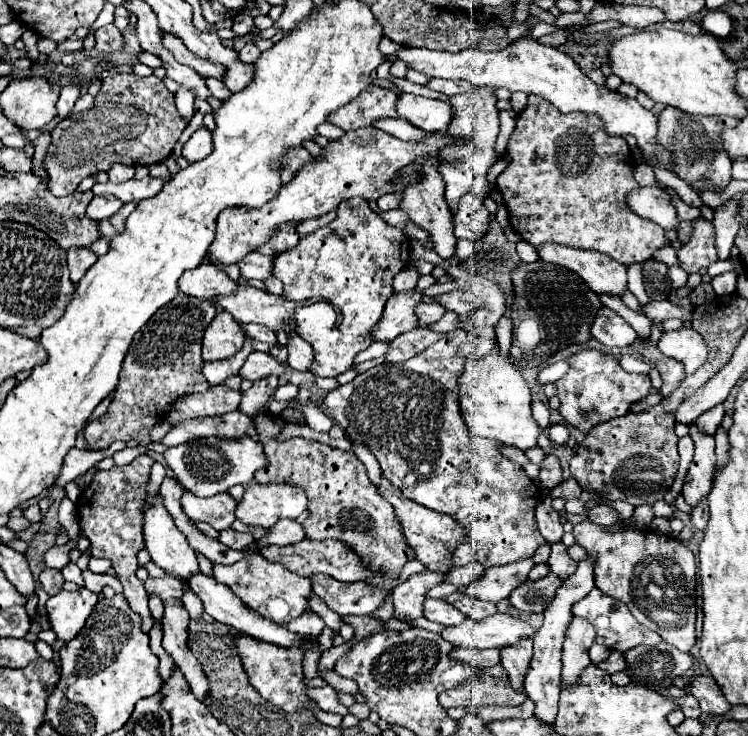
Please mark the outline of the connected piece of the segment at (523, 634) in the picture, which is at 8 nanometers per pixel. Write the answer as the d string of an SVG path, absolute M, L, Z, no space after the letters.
M494 614L482 622L464 620L460 626L446 628L442 636L456 644L466 648L504 648L514 646L522 638L534 638L536 628L528 622L510 616L510 614Z

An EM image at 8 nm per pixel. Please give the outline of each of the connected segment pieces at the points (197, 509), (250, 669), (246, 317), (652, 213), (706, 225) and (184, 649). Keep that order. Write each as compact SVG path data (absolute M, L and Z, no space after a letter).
M186 492L180 504L190 518L206 522L216 530L228 530L236 520L236 500L226 492L212 498L198 498L192 492Z
M238 636L238 654L244 662L244 670L250 676L250 684L260 692L260 696L276 706L280 706L284 712L294 714L294 712L306 712L308 704L312 702L310 696L306 694L310 686L304 682L304 650L300 648L284 648L284 646L274 646L260 642L256 638L246 638Z
M240 286L236 294L220 296L220 308L228 310L240 324L262 324L270 330L296 332L294 312L308 302L286 302L284 296L274 296L252 286Z
M636 188L628 194L626 202L636 214L660 224L664 230L680 230L680 218L668 192L660 188Z
M696 222L694 232L690 236L690 242L682 246L678 252L680 268L684 268L688 274L698 272L700 268L708 268L712 262L718 260L716 248L714 248L714 226L712 222Z
M164 602L164 616L162 616L162 628L164 628L164 640L162 646L164 650L174 658L178 668L184 672L192 692L196 694L198 700L210 698L206 690L210 690L208 678L202 670L202 664L196 662L196 656L188 648L188 624L190 616L180 602Z

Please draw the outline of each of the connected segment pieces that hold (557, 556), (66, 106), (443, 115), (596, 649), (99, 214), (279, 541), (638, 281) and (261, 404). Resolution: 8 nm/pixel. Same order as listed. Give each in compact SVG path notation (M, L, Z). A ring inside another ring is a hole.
M562 542L552 544L548 566L550 566L550 572L558 574L558 578L562 580L566 580L576 570L576 562L566 554L566 546Z
M64 86L60 92L60 108L58 108L58 118L64 120L70 116L74 102L80 98L80 88L78 86Z
M402 94L396 102L396 110L400 118L426 132L446 132L446 126L454 116L454 110L450 110L450 102L414 94Z
M594 643L593 647L590 647L588 653L591 661L596 664L608 658L610 649L606 648L606 646L600 646L599 644Z
M110 194L94 196L88 210L86 210L86 216L100 222L100 220L106 220L106 218L114 216L120 208L122 208L122 202L118 202L118 198L110 196Z
M278 520L268 536L264 536L258 546L266 546L266 544L276 544L276 546L288 546L288 544L296 544L296 542L302 542L306 538L306 532L304 532L304 526L298 522L298 520Z
M632 264L628 268L628 290L638 298L638 302L644 306L650 302L650 296L646 294L644 290L644 284L642 284L642 274L640 274L640 264Z
M268 376L268 378L262 378L262 380L256 380L254 386L244 392L244 398L240 402L240 412L248 414L248 416L258 416L258 414L264 414L266 410L266 402L268 398L274 394L278 386L278 378L276 376Z

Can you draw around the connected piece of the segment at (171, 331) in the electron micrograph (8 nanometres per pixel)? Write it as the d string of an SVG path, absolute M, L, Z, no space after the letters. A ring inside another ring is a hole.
M178 294L174 302L168 302L142 326L134 336L130 350L124 360L120 382L114 390L114 398L108 412L86 426L86 442L90 450L108 448L116 440L136 442L138 446L150 444L150 430L160 424L172 402L186 394L206 392L210 384L202 376L204 360L200 356L202 336L206 326L214 318L214 304Z

